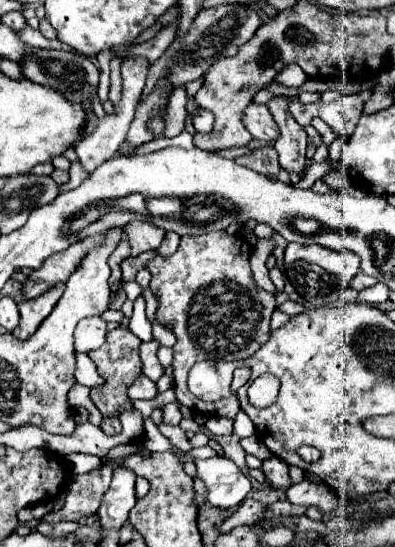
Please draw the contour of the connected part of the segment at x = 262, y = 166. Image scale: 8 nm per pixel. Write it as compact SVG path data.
M257 148L253 154L245 154L235 158L237 164L255 170L263 176L277 176L279 174L279 160L275 148Z

